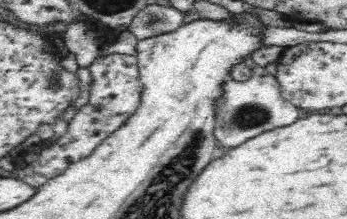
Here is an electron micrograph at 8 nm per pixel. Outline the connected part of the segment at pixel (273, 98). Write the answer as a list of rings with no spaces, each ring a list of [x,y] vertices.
[[[259,66],[250,70],[250,77],[245,81],[229,79],[220,85],[222,93],[213,103],[215,139],[225,147],[239,147],[247,139],[253,139],[275,127],[282,128],[285,125],[291,125],[301,117],[302,110],[282,96],[279,82],[275,76],[269,75],[267,69]]]

